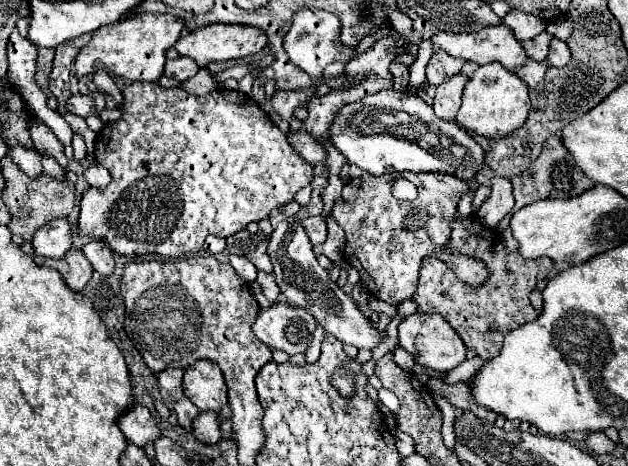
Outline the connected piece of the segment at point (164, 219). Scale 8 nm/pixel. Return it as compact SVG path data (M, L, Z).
M137 81L125 87L123 91L123 111L121 117L115 123L105 125L95 141L95 161L97 165L103 165L111 173L111 183L105 189L87 189L83 199L81 199L81 213L79 213L79 229L81 235L93 235L101 241L107 241L113 251L131 257L131 255L145 255L145 253L157 253L165 257L179 257L191 251L197 251L203 247L207 235L219 235L219 237L229 237L241 229L247 227L251 221L261 221L269 217L273 209L279 205L285 205L295 199L297 191L303 189L305 185L311 183L313 179L313 167L297 157L297 153L291 149L291 145L285 139L285 133L279 131L275 123L271 123L269 115L263 113L257 105L257 101L251 95L245 95L241 91L211 91L207 95L191 95L179 87L163 89L157 83L147 83L147 81Z

